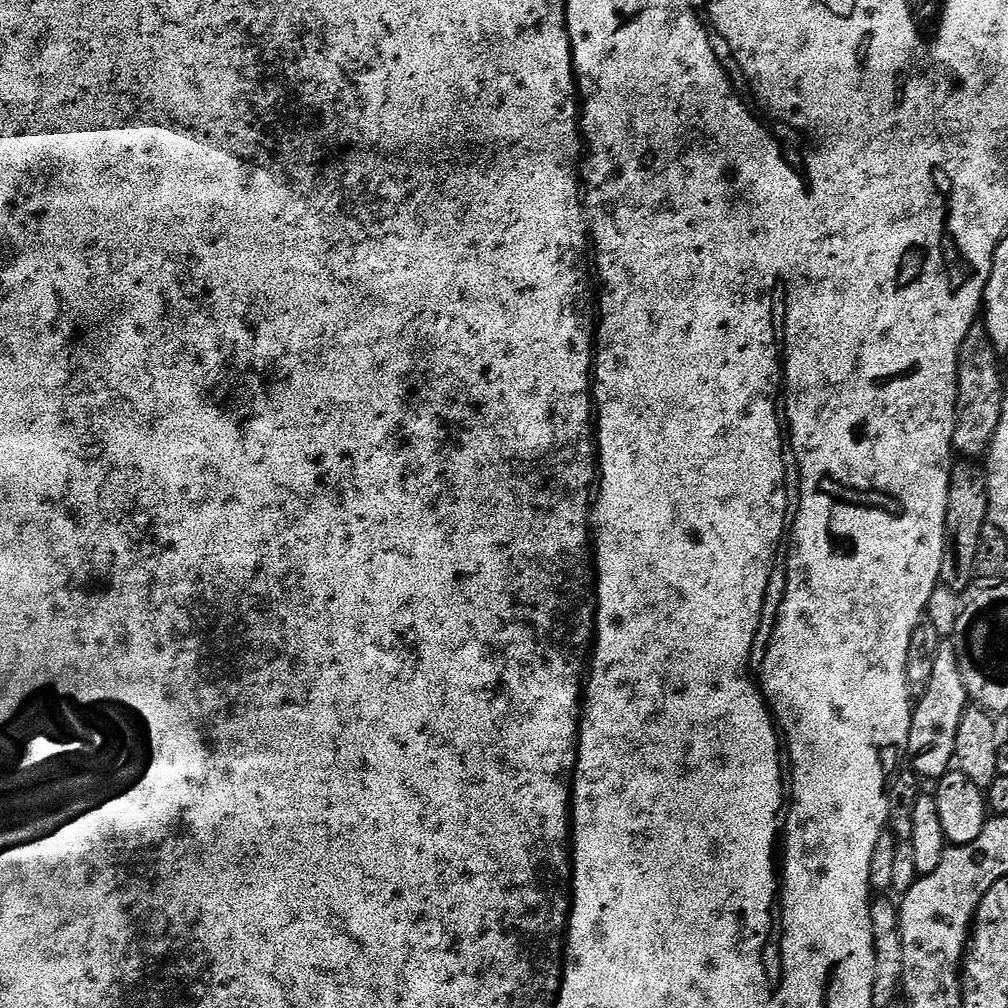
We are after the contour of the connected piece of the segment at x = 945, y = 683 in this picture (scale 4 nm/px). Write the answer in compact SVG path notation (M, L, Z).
M952 638L941 639L938 658L934 658L934 670L930 673L930 686L926 686L926 694L918 697L912 709L906 755L912 763L909 764L911 771L917 777L924 779L925 776L929 782L935 782L953 767L958 746L958 725L969 706L966 682L962 682L962 670L958 666L956 641Z

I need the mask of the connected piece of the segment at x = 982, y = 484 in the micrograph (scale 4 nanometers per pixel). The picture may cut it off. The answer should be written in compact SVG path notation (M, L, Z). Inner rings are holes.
M960 458L952 465L948 509L944 527L944 553L940 584L958 593L965 593L973 587L977 579L976 559L978 558L978 538L988 519L988 473L983 463L972 458Z

